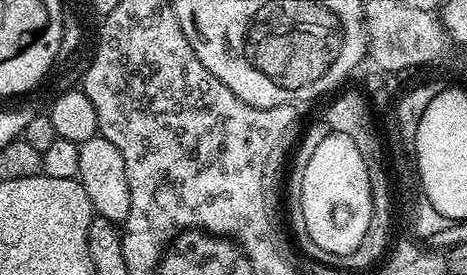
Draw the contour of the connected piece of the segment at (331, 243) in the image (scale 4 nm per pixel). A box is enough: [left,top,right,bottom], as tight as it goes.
[298,131,372,255]

